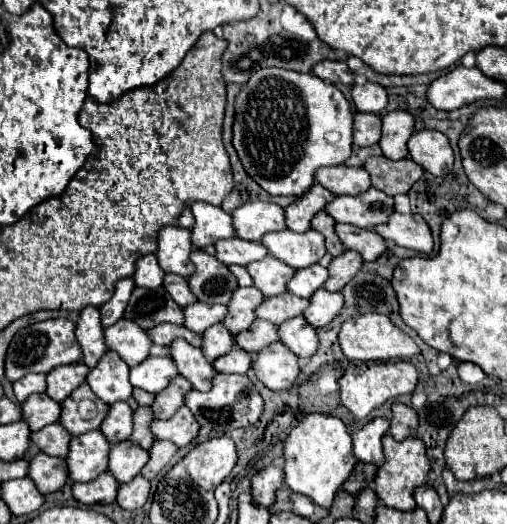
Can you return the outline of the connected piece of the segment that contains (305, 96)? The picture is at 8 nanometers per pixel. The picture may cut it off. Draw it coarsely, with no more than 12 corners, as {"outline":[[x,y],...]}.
{"outline":[[257,70],[233,148],[273,196],[301,196],[353,148],[329,82]]}

